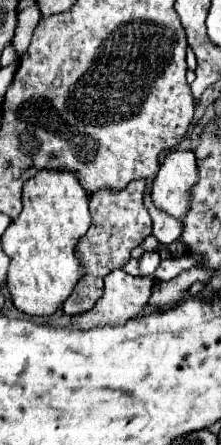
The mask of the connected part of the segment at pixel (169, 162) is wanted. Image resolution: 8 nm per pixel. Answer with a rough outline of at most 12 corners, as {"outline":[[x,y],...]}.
{"outline":[[194,151],[166,155],[152,199],[170,217],[190,209]]}

